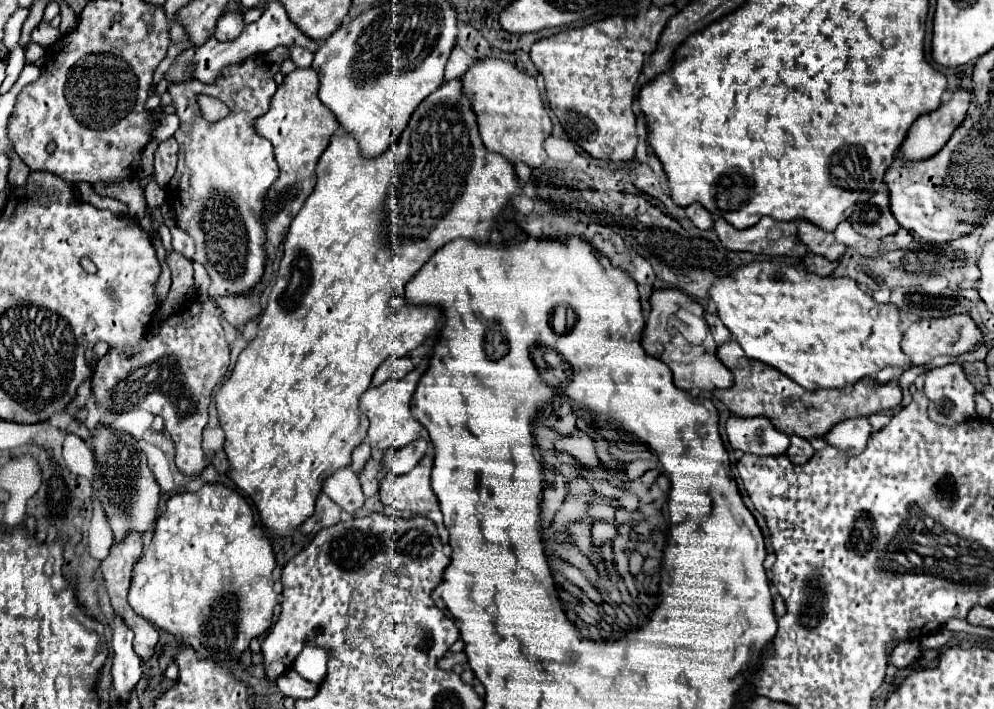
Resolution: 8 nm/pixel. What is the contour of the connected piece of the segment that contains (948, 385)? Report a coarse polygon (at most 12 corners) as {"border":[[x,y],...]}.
{"border":[[960,365],[928,371],[928,417],[958,425],[974,411],[976,389]]}

